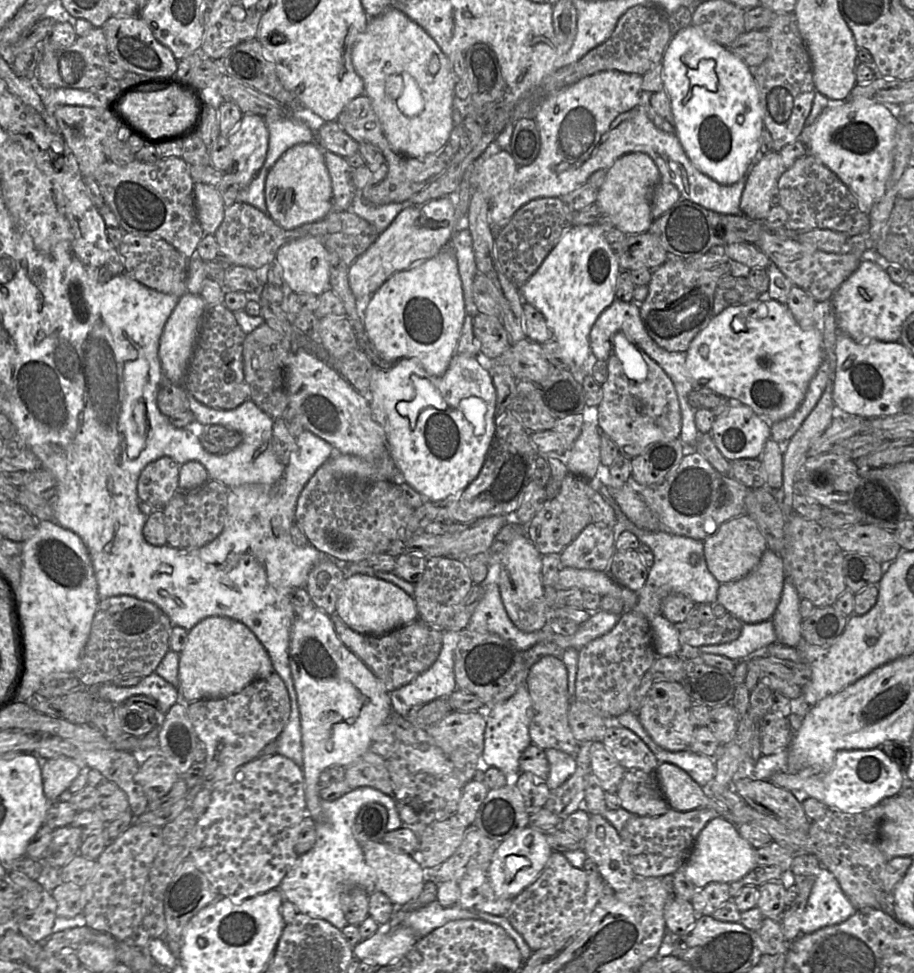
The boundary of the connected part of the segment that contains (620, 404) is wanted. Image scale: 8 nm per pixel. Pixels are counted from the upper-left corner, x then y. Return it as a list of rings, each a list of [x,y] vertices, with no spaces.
[[[639,350],[647,365],[647,376],[644,380],[635,381],[626,376],[618,357],[612,353],[607,360],[608,377],[601,384],[602,399],[597,406],[598,428],[609,436],[617,445],[620,454],[630,459],[642,454],[650,445],[659,442],[679,439],[681,432],[681,413],[675,387],[665,371],[643,350]]]

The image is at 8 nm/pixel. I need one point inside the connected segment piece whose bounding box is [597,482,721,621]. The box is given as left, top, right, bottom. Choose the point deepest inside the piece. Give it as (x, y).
(672, 573)

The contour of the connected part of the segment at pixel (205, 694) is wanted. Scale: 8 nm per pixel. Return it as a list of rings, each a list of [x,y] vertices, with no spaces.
[[[211,616],[188,632],[186,645],[179,653],[178,690],[185,703],[225,698],[273,672],[267,651],[246,625],[230,618]]]

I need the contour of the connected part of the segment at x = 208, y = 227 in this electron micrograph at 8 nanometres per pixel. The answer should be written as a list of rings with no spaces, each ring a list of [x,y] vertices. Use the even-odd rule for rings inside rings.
[[[197,182],[193,187],[198,221],[205,234],[214,235],[224,218],[225,205],[216,186]]]

